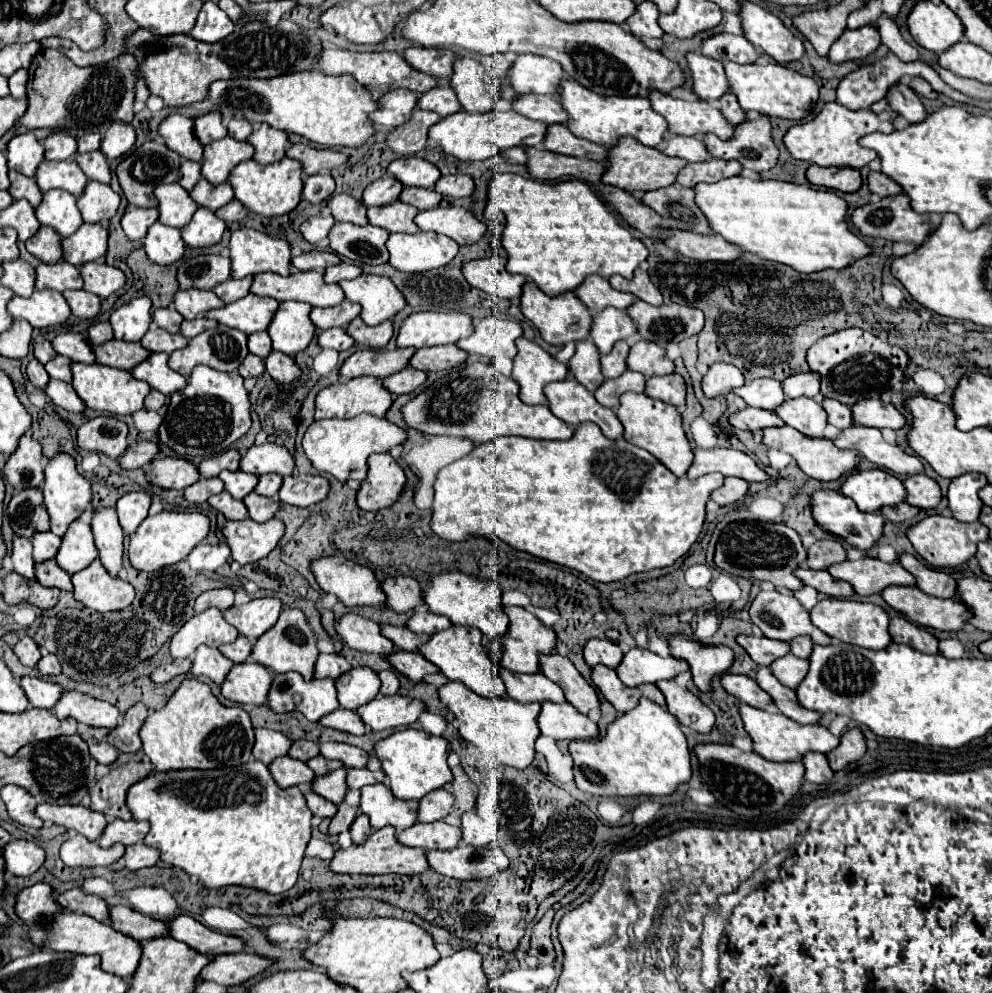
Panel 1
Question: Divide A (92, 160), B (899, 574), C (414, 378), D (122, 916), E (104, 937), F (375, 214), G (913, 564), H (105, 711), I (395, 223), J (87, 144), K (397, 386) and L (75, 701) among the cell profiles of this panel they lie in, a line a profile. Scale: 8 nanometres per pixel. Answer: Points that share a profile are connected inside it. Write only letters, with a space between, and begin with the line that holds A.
A
B
C K
D
E
F I
G
H L
J

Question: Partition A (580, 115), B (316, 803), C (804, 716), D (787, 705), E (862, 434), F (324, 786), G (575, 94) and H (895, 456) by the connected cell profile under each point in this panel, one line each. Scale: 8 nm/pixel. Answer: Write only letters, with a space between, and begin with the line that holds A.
A G
B
C D
E H
F

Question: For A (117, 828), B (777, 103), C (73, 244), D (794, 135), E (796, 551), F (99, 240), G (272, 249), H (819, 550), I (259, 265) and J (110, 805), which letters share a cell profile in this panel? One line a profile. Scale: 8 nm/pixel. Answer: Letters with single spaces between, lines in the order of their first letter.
A
B
C F
D
E
G I
H
J

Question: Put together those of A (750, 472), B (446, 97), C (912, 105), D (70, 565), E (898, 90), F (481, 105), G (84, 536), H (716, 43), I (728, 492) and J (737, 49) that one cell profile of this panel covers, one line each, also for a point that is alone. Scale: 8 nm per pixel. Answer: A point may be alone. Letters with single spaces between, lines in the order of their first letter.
A
B
C E
D G
F
H J
I

